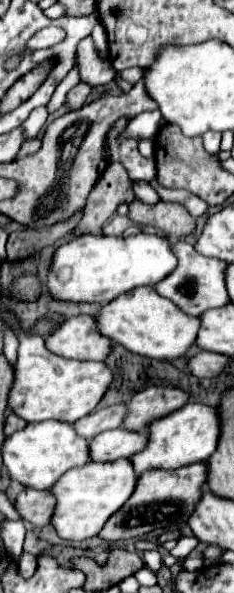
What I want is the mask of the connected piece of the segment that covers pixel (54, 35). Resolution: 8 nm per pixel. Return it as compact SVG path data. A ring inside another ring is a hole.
M49 26L42 31L38 31L30 41L28 47L30 49L49 48L57 43L60 43L65 37L65 32L58 27Z

